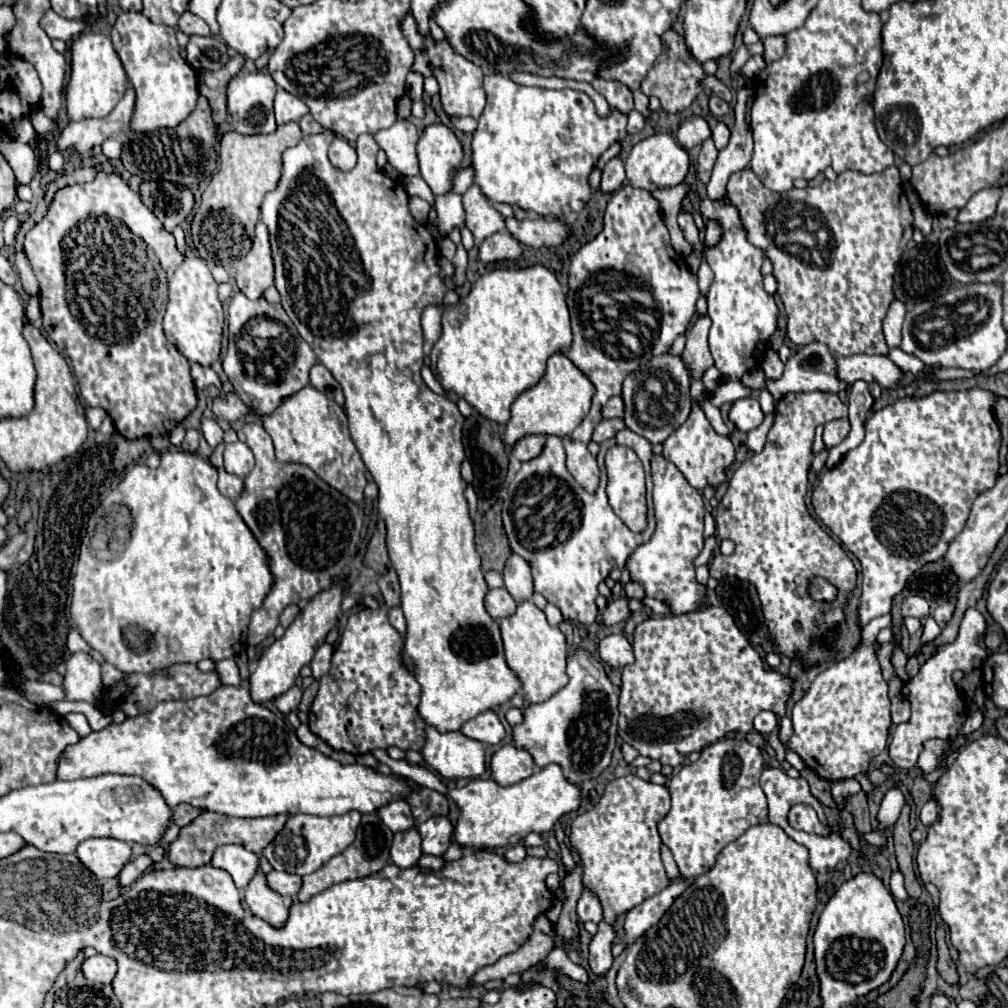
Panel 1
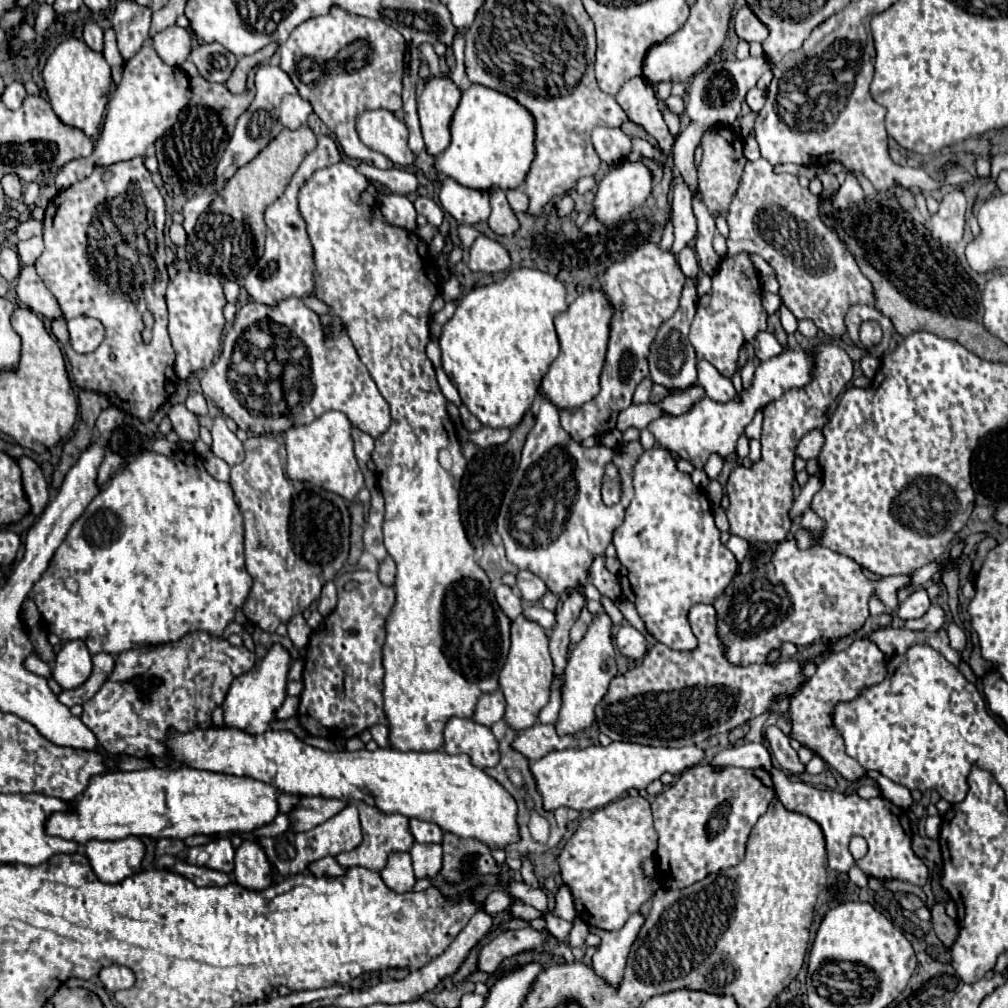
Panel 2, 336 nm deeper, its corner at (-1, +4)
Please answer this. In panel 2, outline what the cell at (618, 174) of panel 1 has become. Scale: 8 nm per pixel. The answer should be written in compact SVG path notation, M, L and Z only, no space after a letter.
M597 126L593 128L593 146L599 154L599 158L603 162L607 162L609 166L617 166L621 164L631 148L631 138L627 134L621 132L621 128L605 128L605 126Z

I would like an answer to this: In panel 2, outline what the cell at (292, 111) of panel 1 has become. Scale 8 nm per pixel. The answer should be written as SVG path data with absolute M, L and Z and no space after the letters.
M285 96L281 102L281 112L279 112L279 122L289 128L289 130L297 130L299 126L303 126L309 118L309 114L313 112L313 106L303 100L301 96Z

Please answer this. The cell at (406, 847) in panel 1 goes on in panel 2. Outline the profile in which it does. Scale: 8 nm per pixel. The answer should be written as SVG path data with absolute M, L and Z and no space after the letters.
M397 852L397 854L389 856L389 862L383 868L381 878L397 894L411 892L411 888L415 884L415 876L413 876L413 866L411 866L409 854L407 852Z

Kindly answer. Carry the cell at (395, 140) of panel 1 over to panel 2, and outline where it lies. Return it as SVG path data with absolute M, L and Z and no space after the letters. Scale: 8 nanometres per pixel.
M365 110L357 116L355 122L359 140L369 146L371 150L377 150L385 154L395 166L409 166L413 164L415 156L409 152L407 146L407 128L405 122L395 118L393 112L385 110Z

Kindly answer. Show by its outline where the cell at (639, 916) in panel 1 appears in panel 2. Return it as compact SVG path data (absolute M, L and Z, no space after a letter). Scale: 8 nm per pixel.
M637 912L617 932L591 928L591 932L601 938L601 946L593 954L593 964L591 966L593 966L595 974L599 978L603 978L607 984L611 984L611 986L619 986L621 984L631 944L635 942L643 922L645 922L645 918Z

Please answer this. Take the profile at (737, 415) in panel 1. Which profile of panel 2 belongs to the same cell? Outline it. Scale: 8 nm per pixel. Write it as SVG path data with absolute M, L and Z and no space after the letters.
M707 360L697 362L697 384L705 390L705 394L711 400L717 400L717 402L725 402L735 396L735 388L733 388L731 380L721 376L717 372L717 368L713 364L709 364Z

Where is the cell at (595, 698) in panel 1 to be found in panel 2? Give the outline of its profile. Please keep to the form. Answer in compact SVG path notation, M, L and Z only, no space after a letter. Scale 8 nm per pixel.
M607 612L593 614L593 622L589 624L587 634L581 638L581 642L573 648L569 654L569 662L565 668L565 686L563 686L563 706L557 720L557 732L561 734L575 734L583 728L589 728L595 720L595 706L605 696L609 682L617 674L615 664L615 648L611 640L611 628L613 622Z

